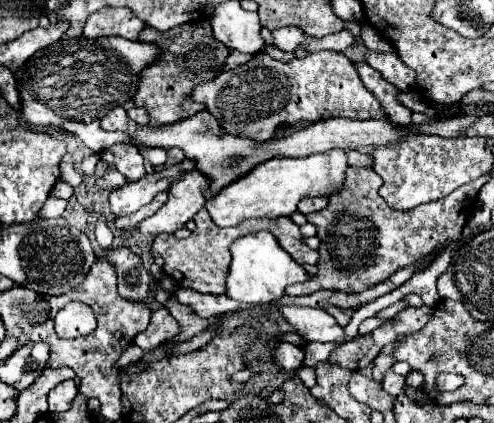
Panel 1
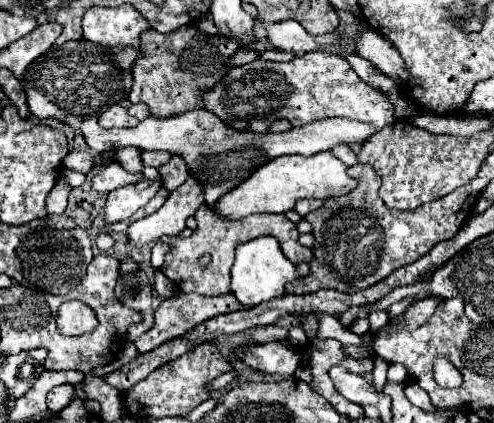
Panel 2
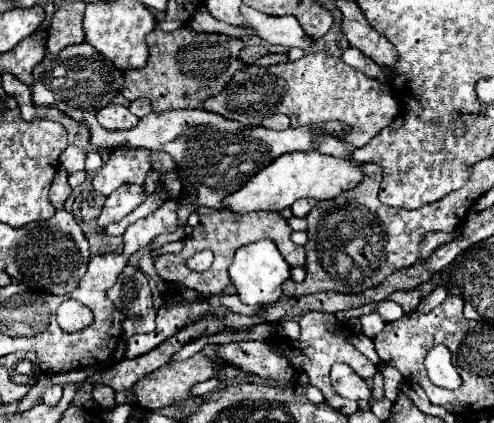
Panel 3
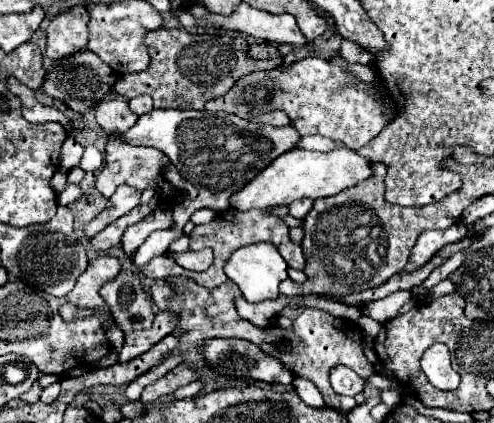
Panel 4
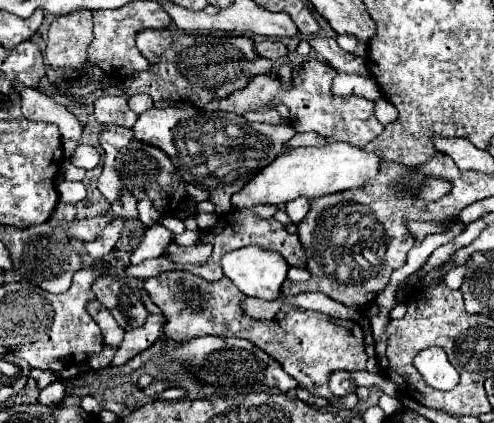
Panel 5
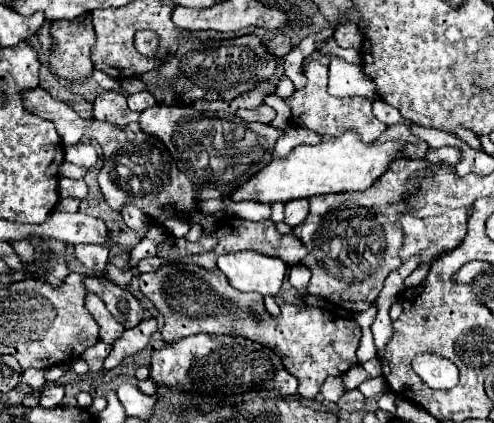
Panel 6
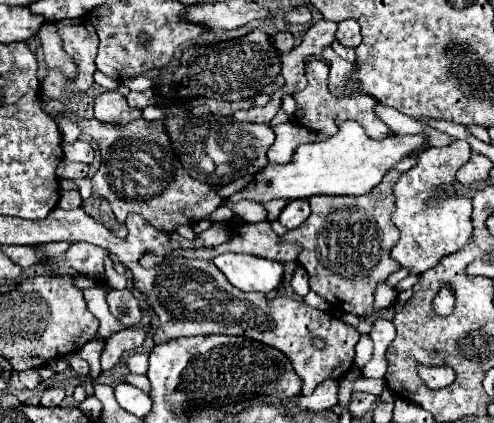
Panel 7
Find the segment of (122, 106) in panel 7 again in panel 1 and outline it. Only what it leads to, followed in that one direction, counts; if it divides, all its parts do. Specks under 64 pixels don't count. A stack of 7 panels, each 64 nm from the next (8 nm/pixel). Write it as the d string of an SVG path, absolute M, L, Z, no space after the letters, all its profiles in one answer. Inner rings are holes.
M122 106L112 108L112 110L100 120L100 126L102 126L104 130L122 130L122 132L128 132L128 134L134 134L134 130L138 128L138 126L134 124L134 120L128 118L128 114L126 114L126 110L124 110Z

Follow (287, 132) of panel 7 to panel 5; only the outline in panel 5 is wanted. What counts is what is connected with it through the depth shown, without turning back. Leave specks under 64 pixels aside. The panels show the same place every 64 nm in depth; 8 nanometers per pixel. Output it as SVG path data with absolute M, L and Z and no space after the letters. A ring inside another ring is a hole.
M298 132L292 140L288 140L284 150L292 150L292 148L298 148L298 146L324 146L324 144L326 144L326 138L322 138L320 134L314 134L314 132L300 134Z

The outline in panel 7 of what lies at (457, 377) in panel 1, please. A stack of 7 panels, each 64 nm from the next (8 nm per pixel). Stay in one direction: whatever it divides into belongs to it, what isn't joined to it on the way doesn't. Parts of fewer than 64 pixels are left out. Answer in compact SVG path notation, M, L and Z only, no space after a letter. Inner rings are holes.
M418 366L418 374L430 389L442 389L456 378L455 372L448 366Z

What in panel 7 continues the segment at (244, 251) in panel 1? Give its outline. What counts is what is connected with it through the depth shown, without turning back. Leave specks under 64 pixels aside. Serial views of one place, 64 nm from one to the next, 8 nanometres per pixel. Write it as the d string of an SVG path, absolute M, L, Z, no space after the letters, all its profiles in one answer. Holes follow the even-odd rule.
M220 254L214 258L218 270L228 282L244 292L272 292L282 278L282 264L248 256L248 254Z

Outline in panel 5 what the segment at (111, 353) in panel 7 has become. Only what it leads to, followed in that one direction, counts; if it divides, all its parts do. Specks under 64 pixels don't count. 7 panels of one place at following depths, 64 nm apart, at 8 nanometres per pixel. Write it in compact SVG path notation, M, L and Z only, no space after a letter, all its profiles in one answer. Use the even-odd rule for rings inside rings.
M156 314L156 316L148 316L148 320L140 326L140 328L132 328L132 330L126 330L124 334L124 340L122 344L118 346L110 366L122 366L126 364L130 358L134 358L136 354L144 352L146 348L150 348L158 336L160 336L160 324L164 324L164 316L162 314Z

